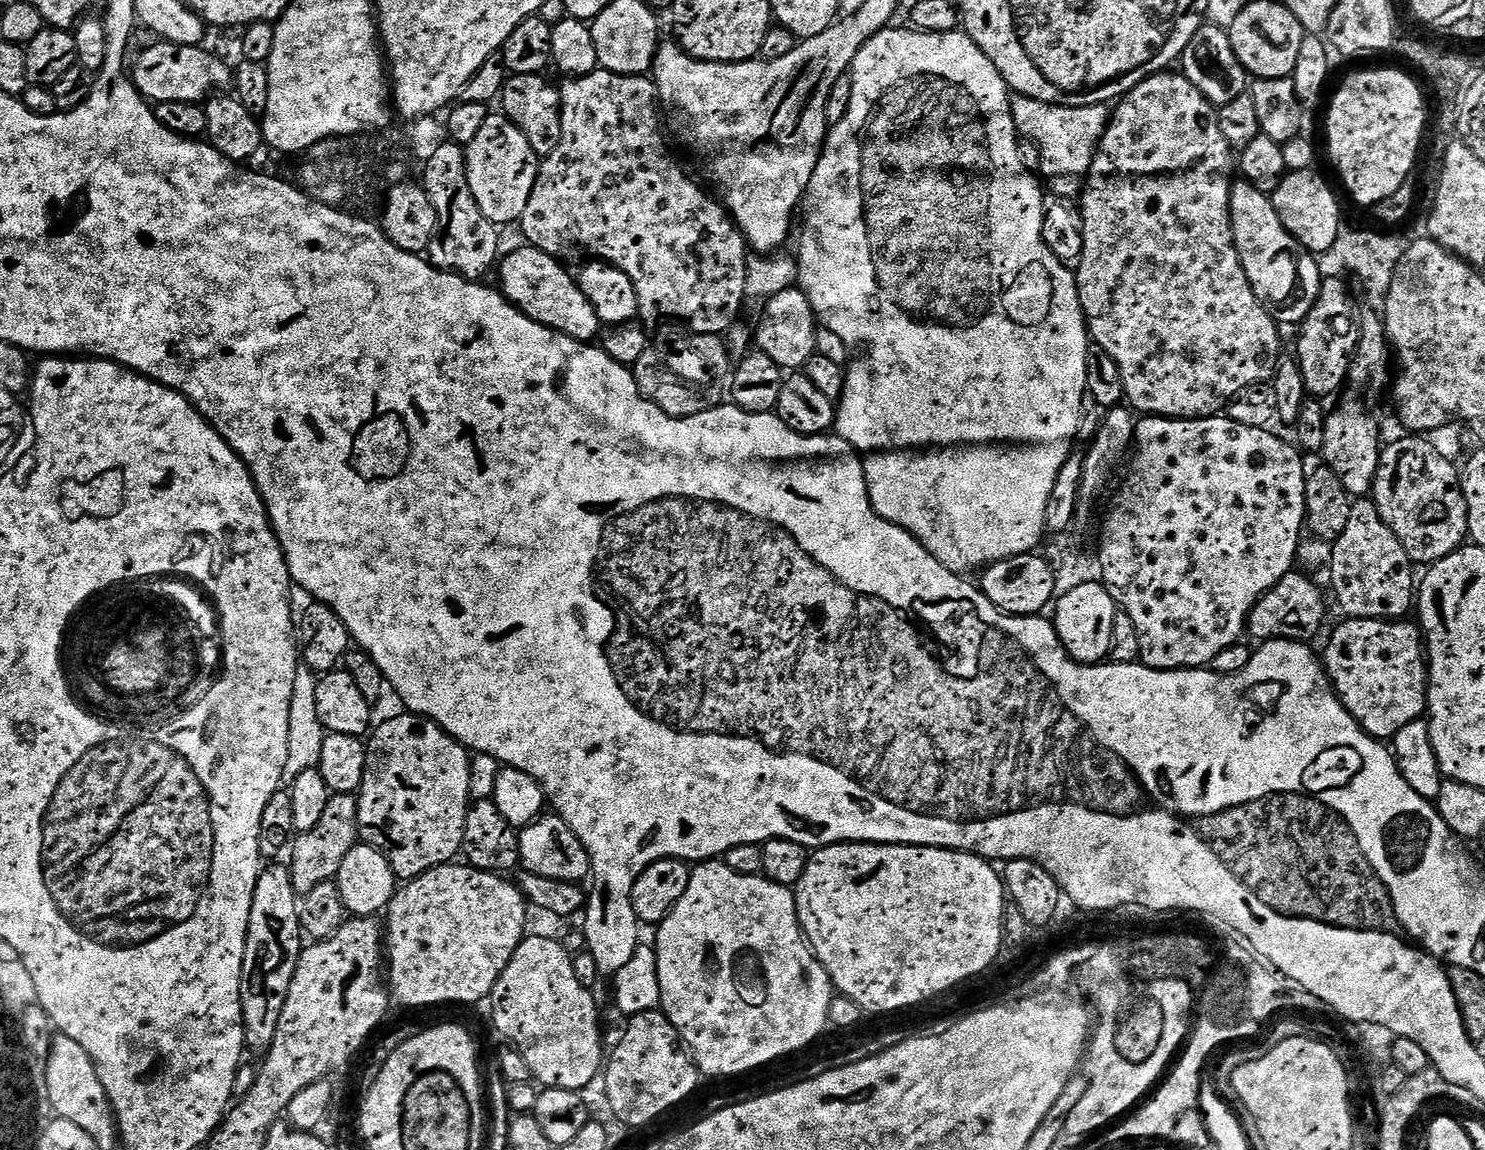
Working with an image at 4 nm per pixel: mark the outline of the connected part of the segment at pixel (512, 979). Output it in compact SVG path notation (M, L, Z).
M524 937L524 941L514 950L506 970L492 988L492 1024L504 1032L509 1045L526 1058L526 1066L532 1072L532 1080L544 1088L557 1088L583 1093L584 1088L599 1077L606 1060L606 1048L600 1045L600 1012L596 1009L593 993L578 982L574 974L572 956L563 949L559 939Z

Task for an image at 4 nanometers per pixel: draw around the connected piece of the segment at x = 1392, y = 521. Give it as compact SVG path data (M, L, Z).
M1404 434L1401 440L1385 447L1380 454L1376 479L1372 481L1371 499L1374 501L1382 522L1402 542L1409 560L1417 565L1431 566L1446 558L1465 543L1468 536L1468 511L1464 491L1460 485L1462 472L1453 461L1442 458L1427 438L1420 434Z

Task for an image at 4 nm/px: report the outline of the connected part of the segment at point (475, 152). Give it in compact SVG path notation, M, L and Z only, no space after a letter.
M488 115L474 140L466 145L465 170L470 192L489 224L503 226L519 221L530 202L541 163L541 157L536 155L530 142L526 142L526 134L522 134L507 116Z

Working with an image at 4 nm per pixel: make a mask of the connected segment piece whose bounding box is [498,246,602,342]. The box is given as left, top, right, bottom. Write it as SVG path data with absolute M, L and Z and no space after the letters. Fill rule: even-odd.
M525 246L520 250L515 250L509 256L503 257L499 261L498 269L500 268L500 284L504 297L511 304L519 308L520 311L527 314L531 320L538 322L542 326L546 326L555 332L566 334L575 340L583 340L592 342L599 337L602 331L602 325L598 314L594 310L594 306L590 306L590 302L586 298L586 294L582 294L577 277L572 276L567 272L565 265L557 260L554 256L548 256L542 250L531 246Z

